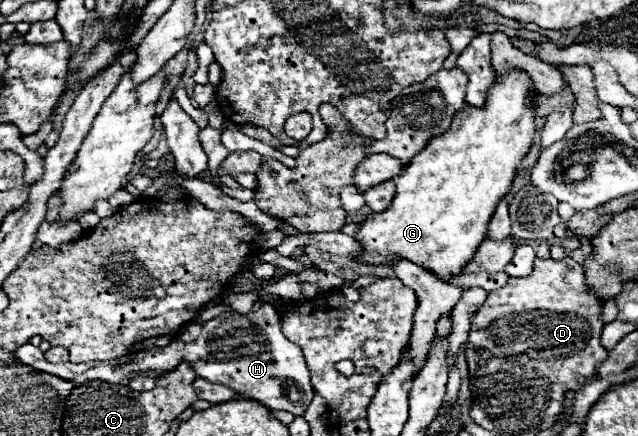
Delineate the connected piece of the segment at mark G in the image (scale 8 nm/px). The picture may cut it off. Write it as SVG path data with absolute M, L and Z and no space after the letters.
M513 69L507 77L497 77L483 109L471 109L471 105L467 105L463 113L455 117L451 129L443 133L443 137L435 137L435 141L417 153L407 169L393 179L397 193L391 205L381 213L371 213L355 233L355 239L361 245L355 259L369 265L393 265L397 259L407 259L431 271L441 281L461 275L463 267L475 255L475 249L487 237L487 225L493 217L495 205L511 189L517 165L529 153L535 135L533 97L535 91L531 89L531 81L527 81L523 73L515 73Z

